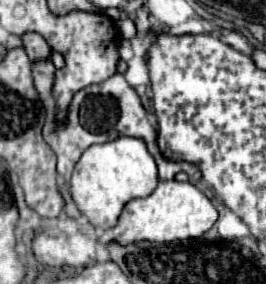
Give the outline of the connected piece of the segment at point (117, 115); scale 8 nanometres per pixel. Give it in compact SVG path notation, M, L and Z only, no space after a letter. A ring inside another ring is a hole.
M35 62L33 64L33 80L35 80L35 88L39 92L39 98L45 106L47 118L45 118L45 128L43 128L43 136L45 142L53 148L53 152L57 154L59 162L57 162L57 172L67 180L79 160L79 156L93 144L103 144L103 142L111 142L119 136L133 136L133 138L141 138L147 144L149 154L155 158L157 168L159 168L159 180L173 180L173 176L177 172L187 172L189 176L193 176L197 172L195 164L189 162L169 162L159 154L159 148L155 144L157 132L155 128L149 124L147 116L145 116L145 108L141 106L141 100L137 96L137 92L125 82L123 74L115 74L111 78L107 78L101 84L93 84L87 86L83 90L79 90L69 108L67 108L67 124L59 124L55 122L55 98L53 98L53 82L55 82L55 66L53 62Z

